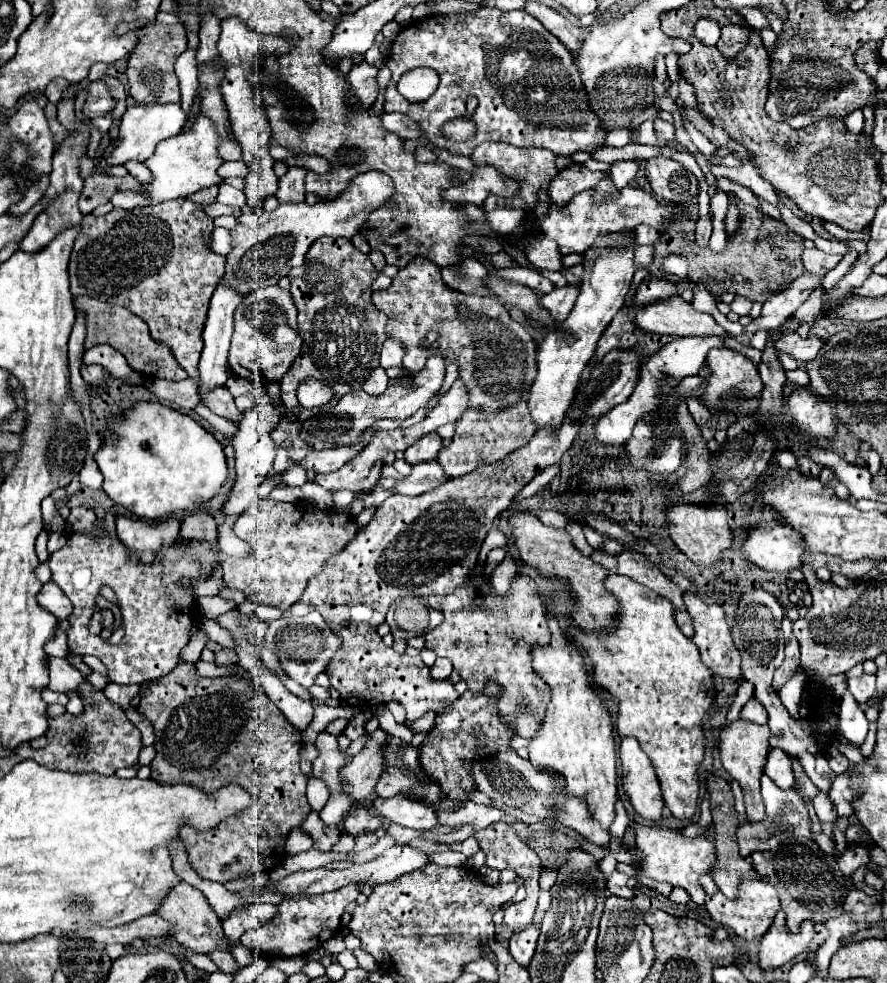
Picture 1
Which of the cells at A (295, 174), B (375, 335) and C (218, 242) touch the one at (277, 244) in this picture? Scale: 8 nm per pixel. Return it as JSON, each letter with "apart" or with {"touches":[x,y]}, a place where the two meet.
{"A":{"touches":[292,202]},"B":{"touches":[311,245]},"C":{"touches":[232,243]}}

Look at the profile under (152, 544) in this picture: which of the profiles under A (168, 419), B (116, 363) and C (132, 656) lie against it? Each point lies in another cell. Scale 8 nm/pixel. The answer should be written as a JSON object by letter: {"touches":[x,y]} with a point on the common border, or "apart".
{"A":{"touches":[154,521]},"B":"apart","C":{"touches":[135,554]}}

